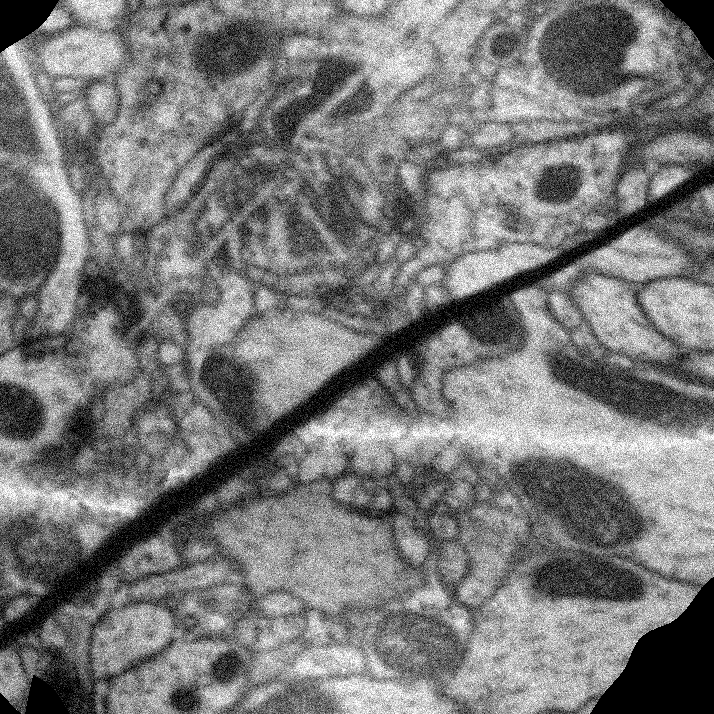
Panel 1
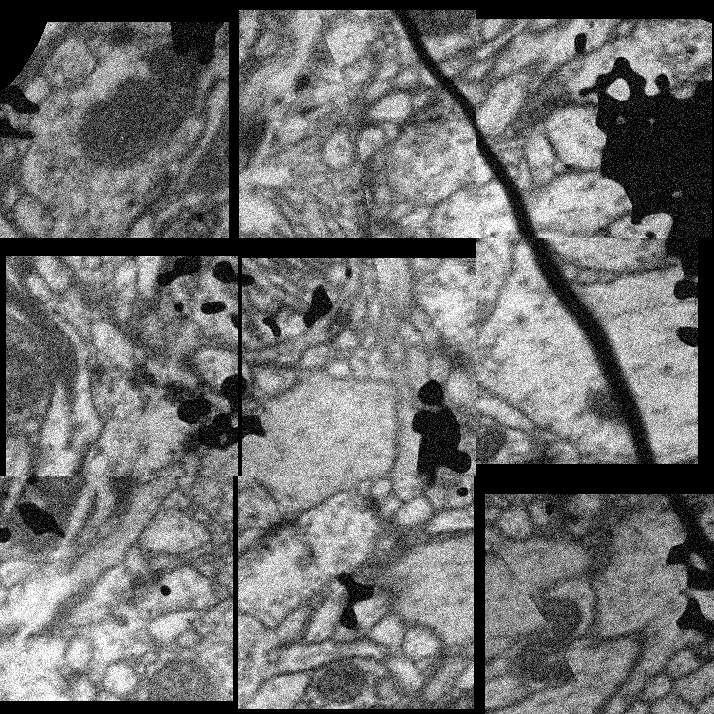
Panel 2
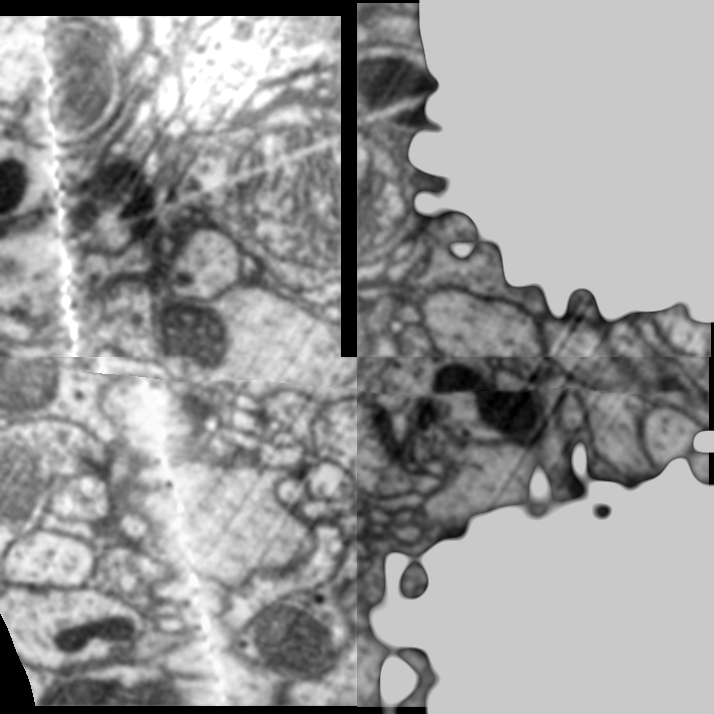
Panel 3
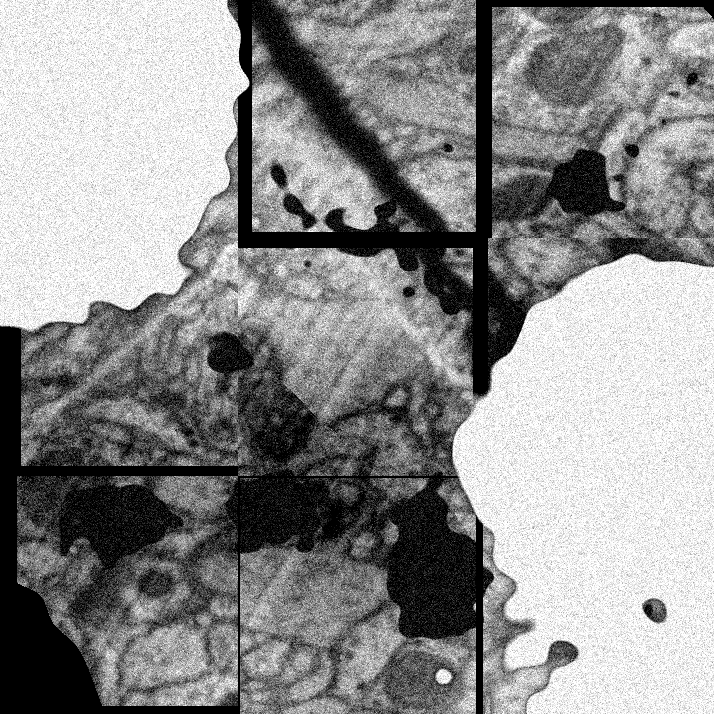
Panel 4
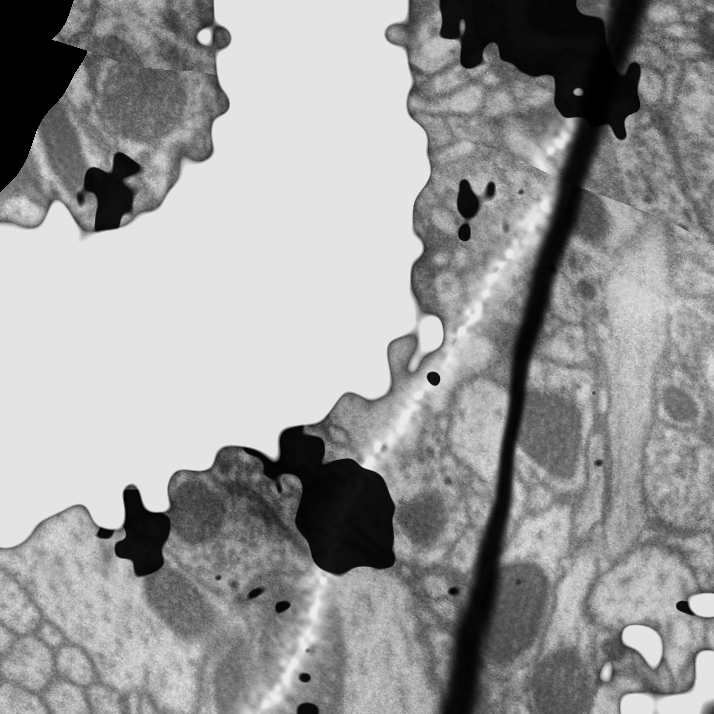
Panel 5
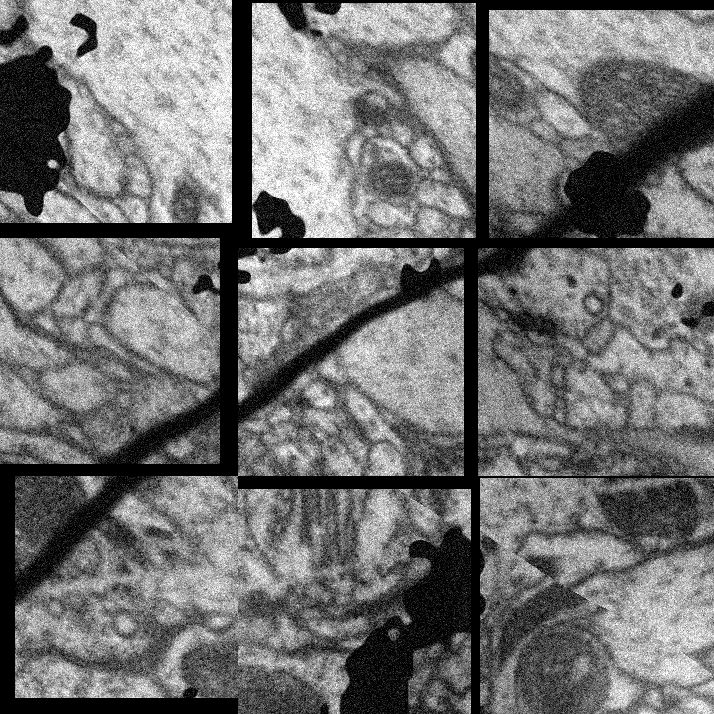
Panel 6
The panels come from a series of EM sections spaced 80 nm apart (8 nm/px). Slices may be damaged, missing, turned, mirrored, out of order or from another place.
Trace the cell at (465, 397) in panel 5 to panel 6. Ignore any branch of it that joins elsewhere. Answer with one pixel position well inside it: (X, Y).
(174, 330)

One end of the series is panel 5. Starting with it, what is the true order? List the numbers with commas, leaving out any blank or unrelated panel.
5, 4, 3, 1, 2, 6

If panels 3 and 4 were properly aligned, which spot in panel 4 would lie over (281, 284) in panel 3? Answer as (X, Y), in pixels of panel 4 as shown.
(300, 284)

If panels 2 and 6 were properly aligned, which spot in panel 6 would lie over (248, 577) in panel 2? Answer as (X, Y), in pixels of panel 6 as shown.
(575, 316)

